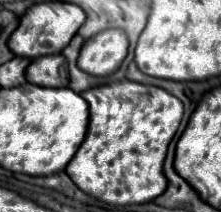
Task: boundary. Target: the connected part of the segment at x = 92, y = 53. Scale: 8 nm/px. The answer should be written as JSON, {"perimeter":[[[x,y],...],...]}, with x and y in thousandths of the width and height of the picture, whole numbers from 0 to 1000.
{"perimeter":[[[475,137],[385,193],[348,278],[348,316],[403,354],[502,354],[557,297],[575,222],[575,165],[548,137]]]}

